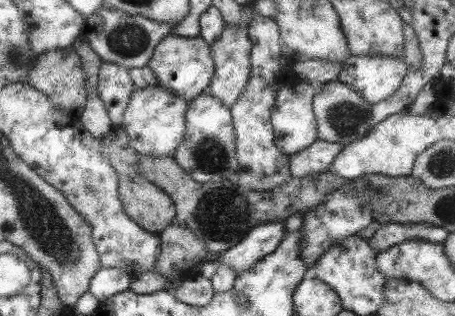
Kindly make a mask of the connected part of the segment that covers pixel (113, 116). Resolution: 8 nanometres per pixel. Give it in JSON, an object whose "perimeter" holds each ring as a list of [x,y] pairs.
{"perimeter":[[[109,62],[101,64],[97,90],[113,124],[122,124],[122,114],[126,112],[126,106],[134,89],[136,88],[127,68]]]}

